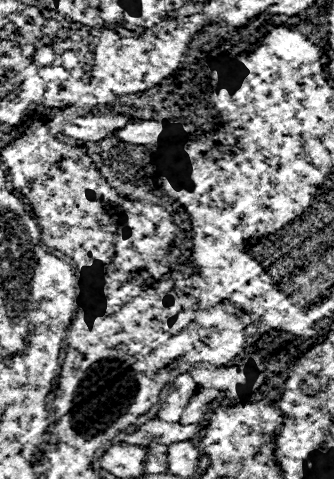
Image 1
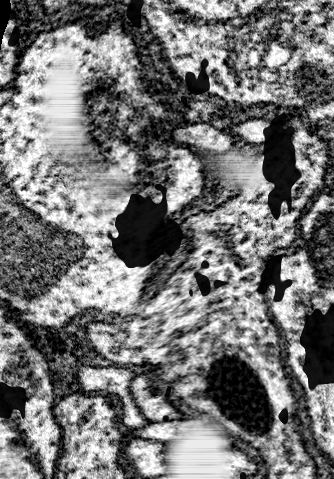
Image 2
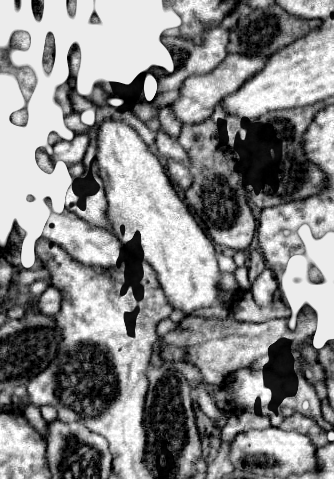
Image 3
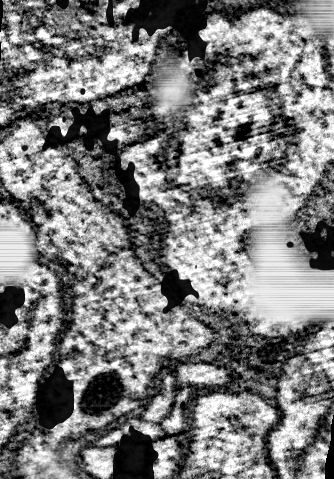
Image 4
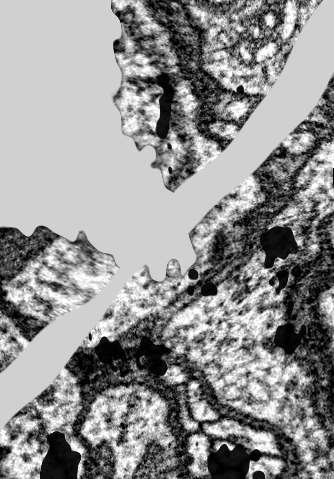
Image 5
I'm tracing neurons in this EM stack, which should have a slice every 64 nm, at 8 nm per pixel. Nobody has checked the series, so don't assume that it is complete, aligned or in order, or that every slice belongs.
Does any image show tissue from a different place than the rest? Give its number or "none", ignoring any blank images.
3

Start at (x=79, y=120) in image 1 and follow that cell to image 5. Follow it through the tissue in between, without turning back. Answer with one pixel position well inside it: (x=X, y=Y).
(x=296, y=143)

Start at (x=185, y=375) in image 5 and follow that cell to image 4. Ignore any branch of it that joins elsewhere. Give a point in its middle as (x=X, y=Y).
(x=191, y=375)

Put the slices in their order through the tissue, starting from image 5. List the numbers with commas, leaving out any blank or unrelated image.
5, 4, 2, 1

